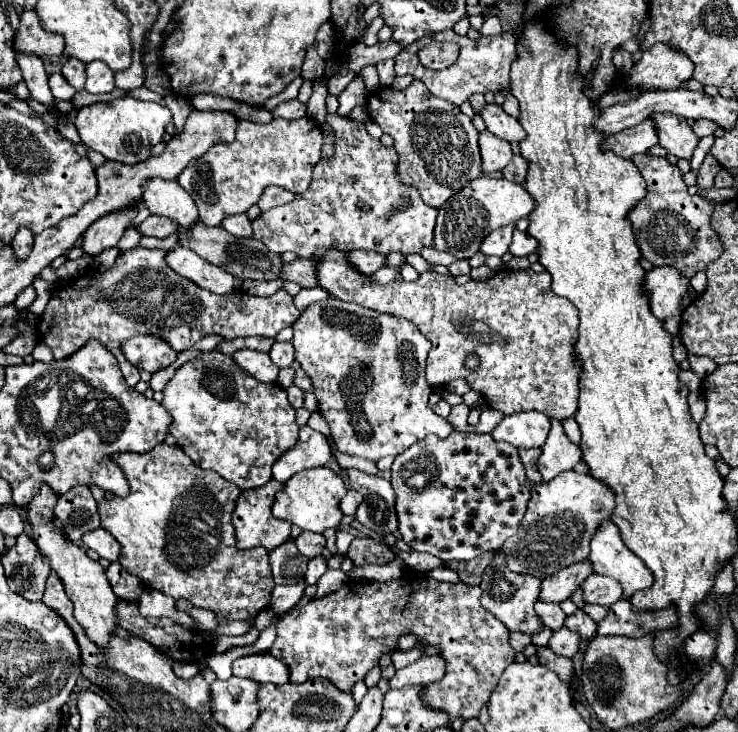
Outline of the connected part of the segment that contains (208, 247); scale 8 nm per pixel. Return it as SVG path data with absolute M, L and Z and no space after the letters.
M196 223L192 229L182 231L178 235L178 245L192 249L208 263L224 267L228 273L232 273L240 279L266 281L266 279L278 279L280 277L280 269L282 269L280 255L268 251L268 247L264 247L264 243L260 243L258 239L236 239L234 235L228 235L228 231L224 231L224 227L208 227L204 223Z

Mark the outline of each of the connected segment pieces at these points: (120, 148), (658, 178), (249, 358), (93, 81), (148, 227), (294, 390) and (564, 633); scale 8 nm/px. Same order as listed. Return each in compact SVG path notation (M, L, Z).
M130 95L110 101L110 103L94 103L76 111L74 125L82 137L82 141L102 153L110 161L120 163L140 163L150 157L150 147L162 141L166 133L166 125L172 123L172 111L158 103L138 101Z
M648 153L634 155L638 171L648 183L648 193L642 203L638 203L628 219L632 219L632 229L642 251L642 257L654 267L670 265L692 277L696 271L704 271L706 265L720 257L718 235L710 227L712 205L698 195L690 195L678 167L670 165L666 157L652 157Z
M240 349L232 357L238 363L238 367L248 371L258 381L276 383L280 369L272 363L268 353L260 353L260 351L252 351L252 349Z
M88 63L86 65L86 91L90 93L110 93L116 83L114 83L114 71L106 63Z
M150 215L140 227L138 231L142 235L152 235L152 237L168 237L172 233L178 233L180 231L180 225L172 223L172 219L166 219L166 217L160 217L160 215Z
M292 385L292 387L286 389L286 393L288 401L294 409L303 407L305 391L295 385Z
M564 625L550 637L548 647L552 647L552 651L558 651L564 657L574 657L574 653L578 651L578 643L580 643L580 635Z

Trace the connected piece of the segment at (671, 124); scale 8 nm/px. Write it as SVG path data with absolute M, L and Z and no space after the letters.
M654 115L652 119L656 121L660 145L678 159L692 159L700 139L686 123L686 119L680 115Z

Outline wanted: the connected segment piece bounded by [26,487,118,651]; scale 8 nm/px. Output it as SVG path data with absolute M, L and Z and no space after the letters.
M42 487L40 493L32 499L32 503L28 505L28 519L32 523L32 537L38 545L38 549L42 551L42 555L46 555L50 559L50 565L56 573L60 573L60 579L66 587L66 595L70 597L70 601L74 603L74 617L76 621L82 625L86 637L100 649L108 649L110 637L114 635L114 631L118 629L118 597L112 591L110 581L104 575L104 567L98 561L92 561L78 545L74 545L70 539L64 539L64 533L54 527L50 523L50 519L54 517L54 505L56 505L58 497L52 495L50 487Z

